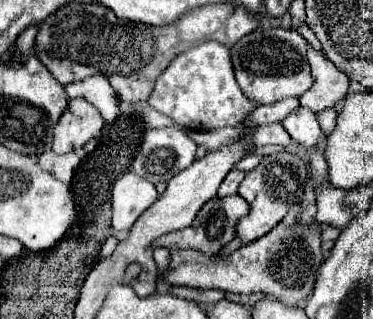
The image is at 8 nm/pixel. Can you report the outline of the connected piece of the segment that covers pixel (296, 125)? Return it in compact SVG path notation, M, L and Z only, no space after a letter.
M298 107L294 109L294 113L290 113L284 121L282 121L284 129L288 131L288 135L298 141L300 145L312 149L318 141L318 137L322 135L320 123L316 113L310 113L306 107Z

